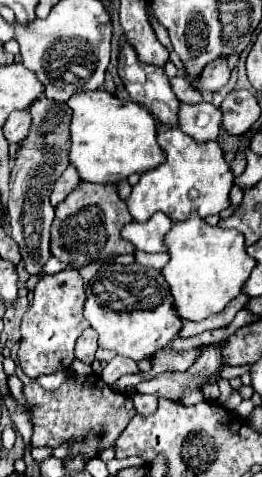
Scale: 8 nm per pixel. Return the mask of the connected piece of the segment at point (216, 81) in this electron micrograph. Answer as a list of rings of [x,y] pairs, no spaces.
[[[218,57],[214,59],[200,75],[200,81],[192,81],[188,79],[196,89],[202,89],[202,91],[218,91],[222,89],[230,79],[230,67],[228,67],[228,61],[224,57]]]

